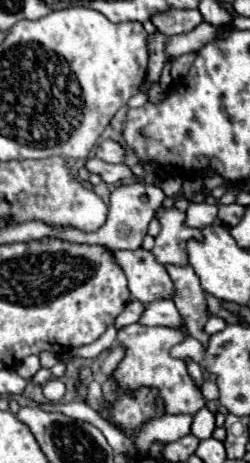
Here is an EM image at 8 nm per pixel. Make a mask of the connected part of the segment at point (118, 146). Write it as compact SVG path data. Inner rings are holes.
M102 141L98 151L96 151L96 157L106 161L106 163L124 163L124 157L126 157L126 147L118 141Z

